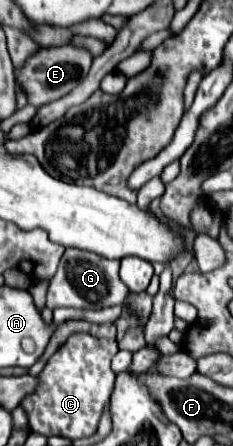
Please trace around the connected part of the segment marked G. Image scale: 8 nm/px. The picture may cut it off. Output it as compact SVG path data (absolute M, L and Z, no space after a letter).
M66 249L58 273L52 277L48 285L46 305L48 309L56 307L72 307L72 309L104 309L112 305L122 305L130 293L130 289L118 277L120 261L112 261L82 249Z

